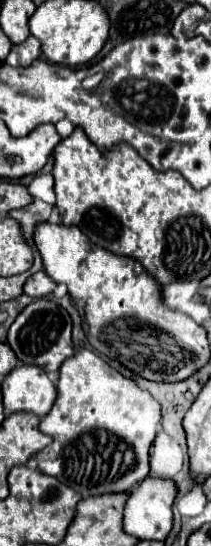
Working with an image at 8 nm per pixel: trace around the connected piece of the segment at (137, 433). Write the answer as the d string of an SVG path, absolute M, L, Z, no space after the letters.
M82 349L64 361L56 389L58 397L54 407L38 427L52 437L52 443L36 453L38 469L42 473L58 477L76 493L88 491L88 497L130 491L150 473L148 451L156 437L162 413L148 391L142 391L132 379L122 377L88 349Z

